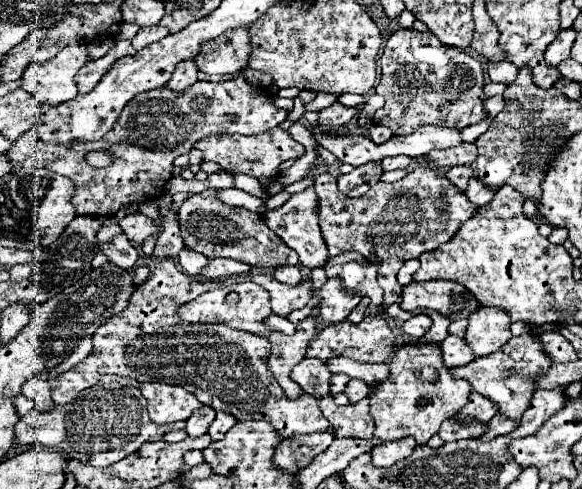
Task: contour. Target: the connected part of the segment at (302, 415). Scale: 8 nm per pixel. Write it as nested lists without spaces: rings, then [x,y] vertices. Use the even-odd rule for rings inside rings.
[[[166,258],[154,268],[150,278],[134,290],[128,308],[108,318],[104,326],[96,328],[92,336],[94,342],[92,354],[86,356],[76,368],[50,380],[54,404],[62,406],[72,402],[78,392],[98,384],[98,380],[104,374],[118,374],[118,376],[130,376],[138,382],[154,380],[154,382],[168,382],[174,386],[182,386],[188,392],[192,392],[202,404],[214,410],[224,410],[236,416],[236,420],[270,422],[282,438],[290,438],[296,434],[324,432],[328,428],[328,420],[322,416],[318,400],[312,398],[310,394],[298,396],[296,400],[288,400],[280,384],[276,384],[272,372],[268,372],[266,362],[200,362],[200,346],[188,346],[188,330],[178,330],[178,334],[162,334],[166,326],[174,326],[172,320],[176,320],[176,312],[182,304],[194,300],[202,292],[247,281],[257,283],[269,292],[272,313],[282,317],[288,316],[292,310],[306,306],[312,296],[310,276],[306,276],[304,282],[294,288],[264,274],[234,275],[217,282],[212,280],[200,282],[180,272],[174,260]],[[162,336],[166,336],[168,342],[160,342]]]

